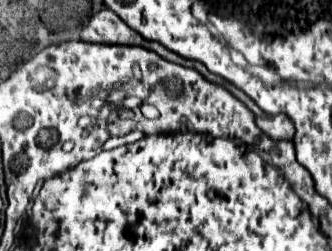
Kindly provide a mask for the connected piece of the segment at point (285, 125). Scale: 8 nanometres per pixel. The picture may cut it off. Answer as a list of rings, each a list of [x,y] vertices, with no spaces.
[[[205,76],[209,82],[215,82],[215,84],[221,84],[223,88],[227,88],[235,98],[239,98],[253,114],[255,114],[255,122],[257,126],[271,138],[275,140],[291,140],[293,134],[295,134],[295,128],[293,128],[293,122],[287,118],[287,116],[265,116],[265,112],[261,112],[261,108],[257,108],[257,104],[253,104],[253,100],[249,100],[249,96],[245,96],[239,88],[233,88],[233,84],[225,84],[225,80],[221,80],[219,76]]]

